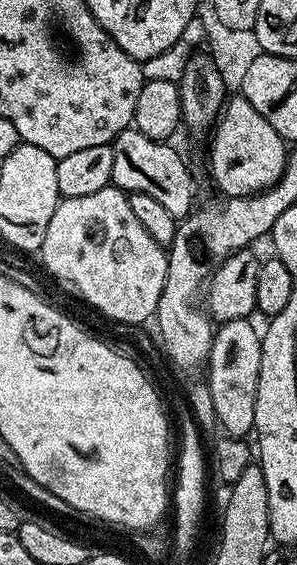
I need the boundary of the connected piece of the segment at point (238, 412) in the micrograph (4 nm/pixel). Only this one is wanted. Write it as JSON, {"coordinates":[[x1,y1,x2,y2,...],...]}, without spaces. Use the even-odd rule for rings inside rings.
{"coordinates":[[249,319,227,320,217,325,213,333,208,359,210,377,208,383,212,392,212,415,227,428,231,437,245,437,254,426,256,410,256,386,260,378,260,346,262,338,259,329,250,325]]}

